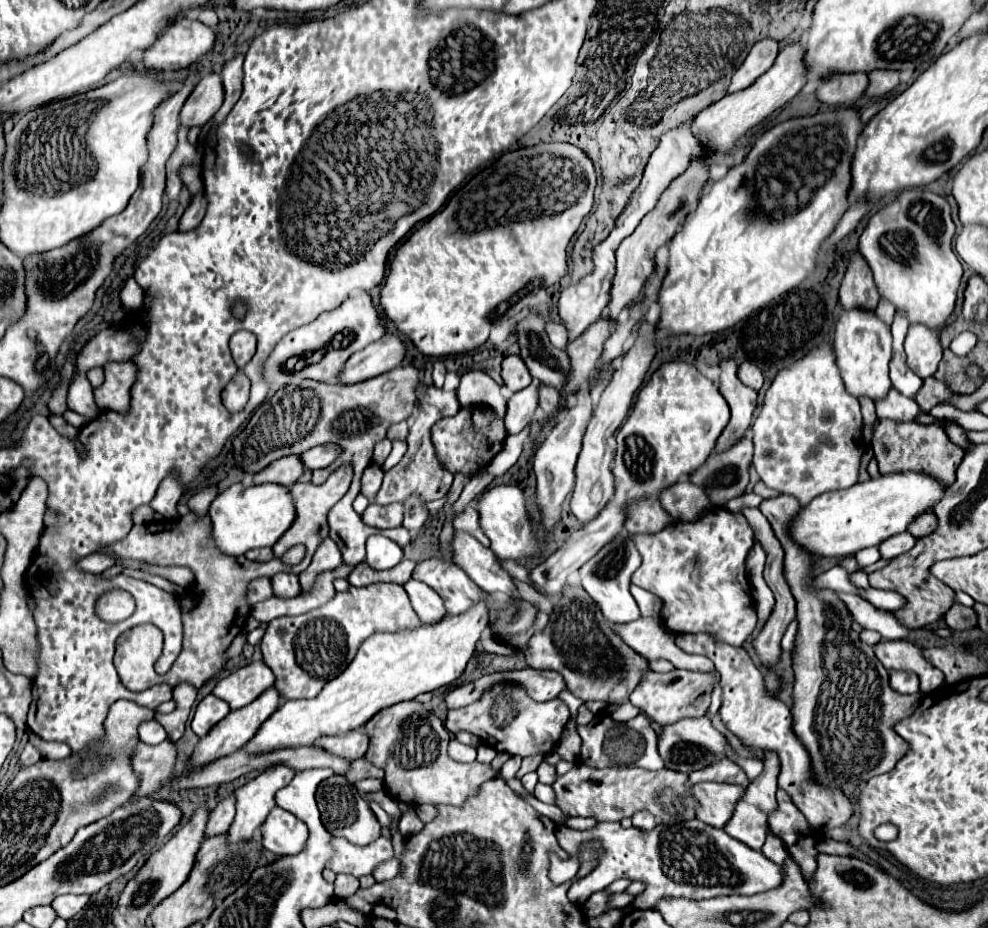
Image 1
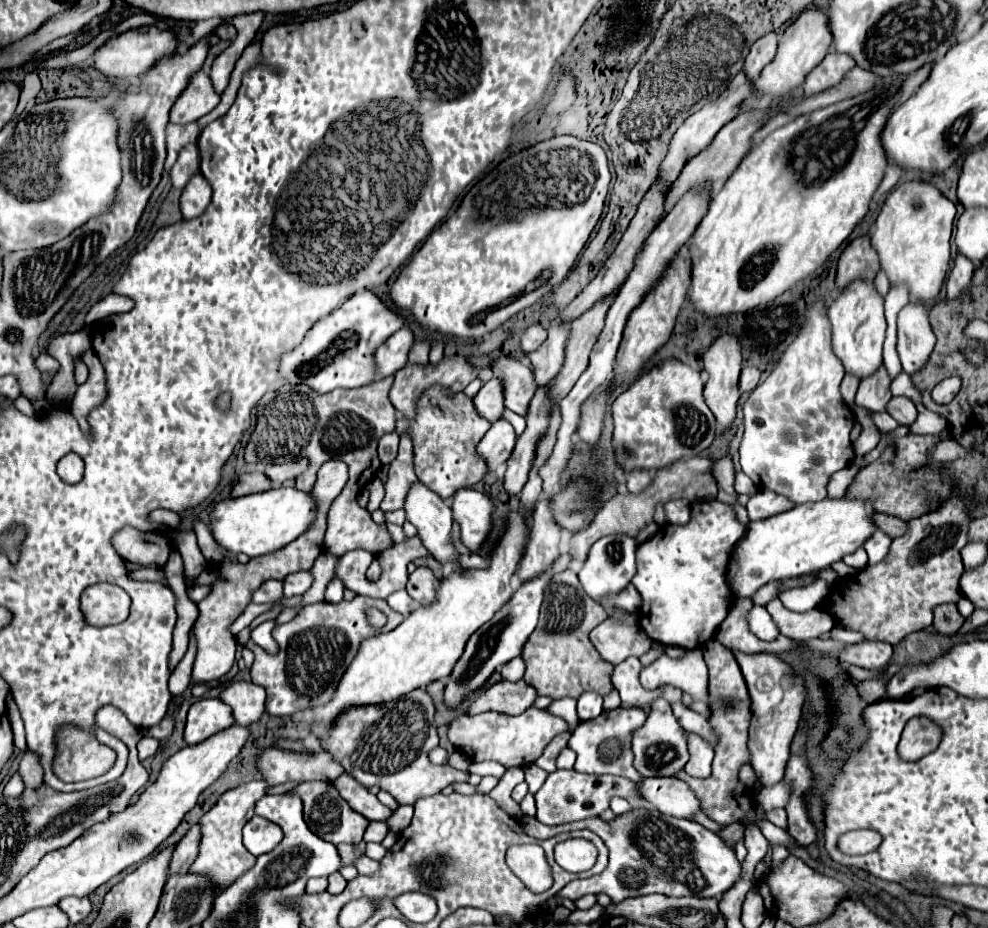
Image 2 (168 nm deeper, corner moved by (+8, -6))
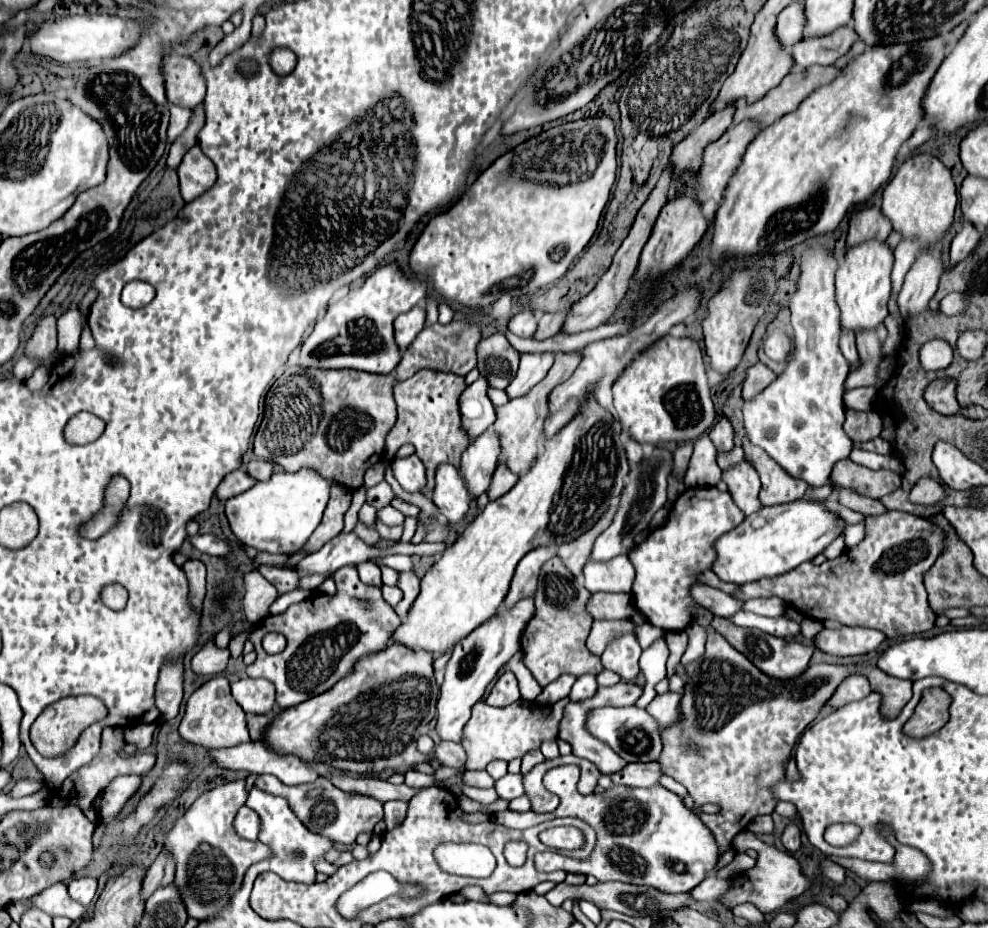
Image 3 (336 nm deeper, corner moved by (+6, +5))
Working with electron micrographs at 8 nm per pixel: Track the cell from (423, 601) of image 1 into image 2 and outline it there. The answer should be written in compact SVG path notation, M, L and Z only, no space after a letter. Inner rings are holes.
M398 590L398 592L390 594L390 596L386 598L386 602L390 604L392 610L396 610L396 612L400 612L400 614L404 614L404 616L408 616L408 614L412 612L412 598L408 596L406 590Z

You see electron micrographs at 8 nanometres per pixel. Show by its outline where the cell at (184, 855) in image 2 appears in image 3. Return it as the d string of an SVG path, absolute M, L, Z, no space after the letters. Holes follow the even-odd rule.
M168 851L160 853L158 859L146 871L144 885L142 885L144 897L150 897L158 887L170 885L174 881L174 873L176 873L176 861L174 861L174 857Z

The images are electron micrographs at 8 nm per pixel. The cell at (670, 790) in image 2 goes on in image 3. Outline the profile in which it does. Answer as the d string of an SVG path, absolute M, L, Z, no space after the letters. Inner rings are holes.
M628 763L620 773L610 775L614 785L626 787L654 787L660 783L660 763Z

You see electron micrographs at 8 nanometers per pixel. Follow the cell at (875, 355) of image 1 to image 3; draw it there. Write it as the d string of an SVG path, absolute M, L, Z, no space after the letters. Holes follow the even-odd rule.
M866 241L856 249L848 249L844 263L836 271L836 303L840 307L840 325L846 331L874 331L888 317L888 297L890 297L890 271L894 253L886 245L876 245L876 241Z

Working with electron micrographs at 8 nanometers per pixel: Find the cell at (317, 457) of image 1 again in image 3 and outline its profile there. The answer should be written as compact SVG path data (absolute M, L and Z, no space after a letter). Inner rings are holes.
M254 459L246 465L246 471L256 477L258 481L268 481L274 473L274 463L272 461L262 461L262 459Z

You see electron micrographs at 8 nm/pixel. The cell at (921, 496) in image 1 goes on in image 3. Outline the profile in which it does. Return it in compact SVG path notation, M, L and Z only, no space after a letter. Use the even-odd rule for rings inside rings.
M798 499L784 505L762 507L748 515L736 529L716 541L718 561L712 571L728 583L752 583L760 577L774 577L796 569L804 561L812 561L838 535L844 533L844 521L826 507L824 501Z

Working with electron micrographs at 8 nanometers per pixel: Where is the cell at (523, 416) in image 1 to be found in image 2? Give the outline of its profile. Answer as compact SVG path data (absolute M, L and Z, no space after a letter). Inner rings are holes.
M500 418L490 426L486 436L478 444L478 456L486 458L488 470L494 470L498 464L506 462L514 450L516 444L516 434L514 428Z

